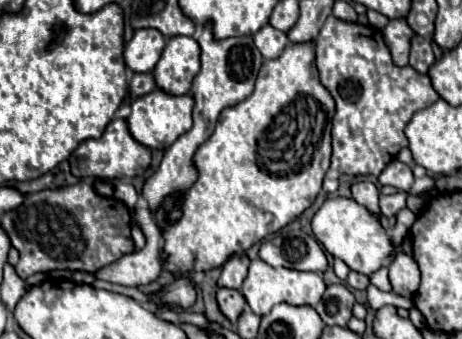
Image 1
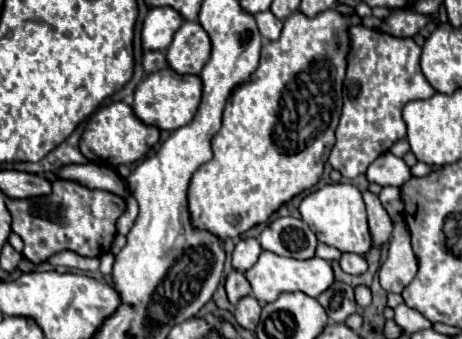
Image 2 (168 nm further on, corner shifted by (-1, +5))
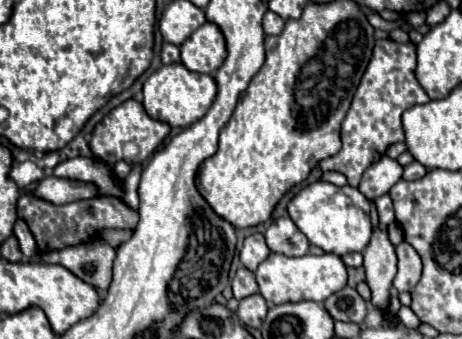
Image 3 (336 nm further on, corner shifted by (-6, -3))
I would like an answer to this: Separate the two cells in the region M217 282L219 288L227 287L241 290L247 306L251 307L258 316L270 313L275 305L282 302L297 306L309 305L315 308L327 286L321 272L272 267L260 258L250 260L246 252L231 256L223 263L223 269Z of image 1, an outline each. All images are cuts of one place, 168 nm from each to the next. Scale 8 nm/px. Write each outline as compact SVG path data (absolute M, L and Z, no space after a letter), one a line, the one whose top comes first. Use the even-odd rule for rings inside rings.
M246 252L231 256L223 263L223 269L217 285L219 288L227 287L230 289L241 290L244 279L248 274L248 268L251 263Z
M252 259L248 268L246 279L241 285L241 293L245 297L247 306L251 307L256 315L266 315L275 305L282 302L289 305L309 305L315 308L322 294L326 290L327 284L321 272L298 271L297 269L287 269L287 267L272 267L262 259Z

